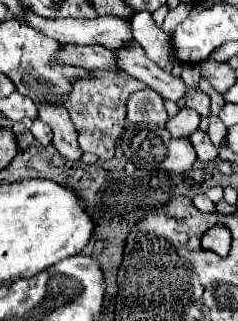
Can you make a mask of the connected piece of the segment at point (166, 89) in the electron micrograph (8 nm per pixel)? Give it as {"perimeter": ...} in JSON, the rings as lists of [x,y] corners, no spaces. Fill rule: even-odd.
{"perimeter":[[[134,43],[130,49],[122,49],[122,51],[116,51],[118,53],[118,65],[130,75],[130,77],[136,77],[140,81],[144,81],[150,89],[154,89],[156,93],[160,93],[164,99],[170,99],[170,101],[178,101],[180,97],[184,97],[184,91],[186,91],[186,85],[182,81],[182,77],[176,77],[172,73],[166,73],[162,71],[156,63],[152,63],[144,49]]]}

